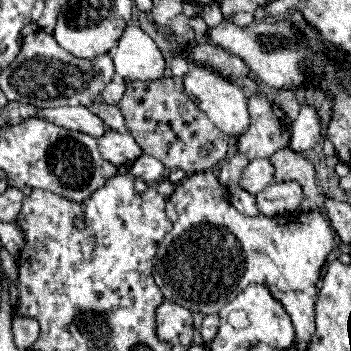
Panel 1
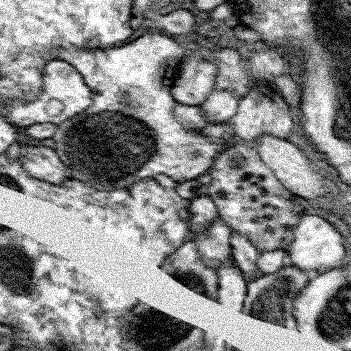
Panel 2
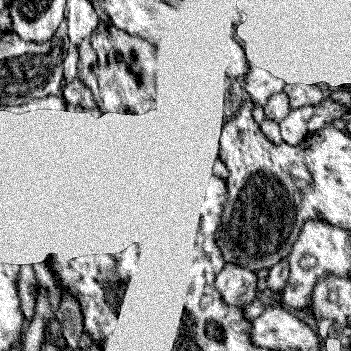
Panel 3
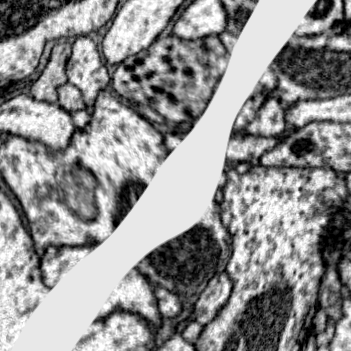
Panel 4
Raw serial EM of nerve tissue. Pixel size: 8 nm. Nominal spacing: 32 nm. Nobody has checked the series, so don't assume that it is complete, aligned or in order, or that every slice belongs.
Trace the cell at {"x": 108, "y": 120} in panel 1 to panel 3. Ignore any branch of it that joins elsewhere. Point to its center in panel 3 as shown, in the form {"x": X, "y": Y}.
{"x": 75, "y": 93}

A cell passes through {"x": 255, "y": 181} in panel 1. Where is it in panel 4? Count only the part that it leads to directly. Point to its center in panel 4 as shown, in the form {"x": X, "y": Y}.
{"x": 68, "y": 97}

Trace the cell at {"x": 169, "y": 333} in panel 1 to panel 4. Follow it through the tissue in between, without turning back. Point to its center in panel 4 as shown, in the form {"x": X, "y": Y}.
{"x": 218, "y": 291}

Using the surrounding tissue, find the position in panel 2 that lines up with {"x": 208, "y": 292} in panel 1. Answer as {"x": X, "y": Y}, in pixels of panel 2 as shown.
{"x": 76, "y": 137}

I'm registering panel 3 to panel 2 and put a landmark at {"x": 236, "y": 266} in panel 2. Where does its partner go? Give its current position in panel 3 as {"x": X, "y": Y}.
{"x": 67, "y": 103}

